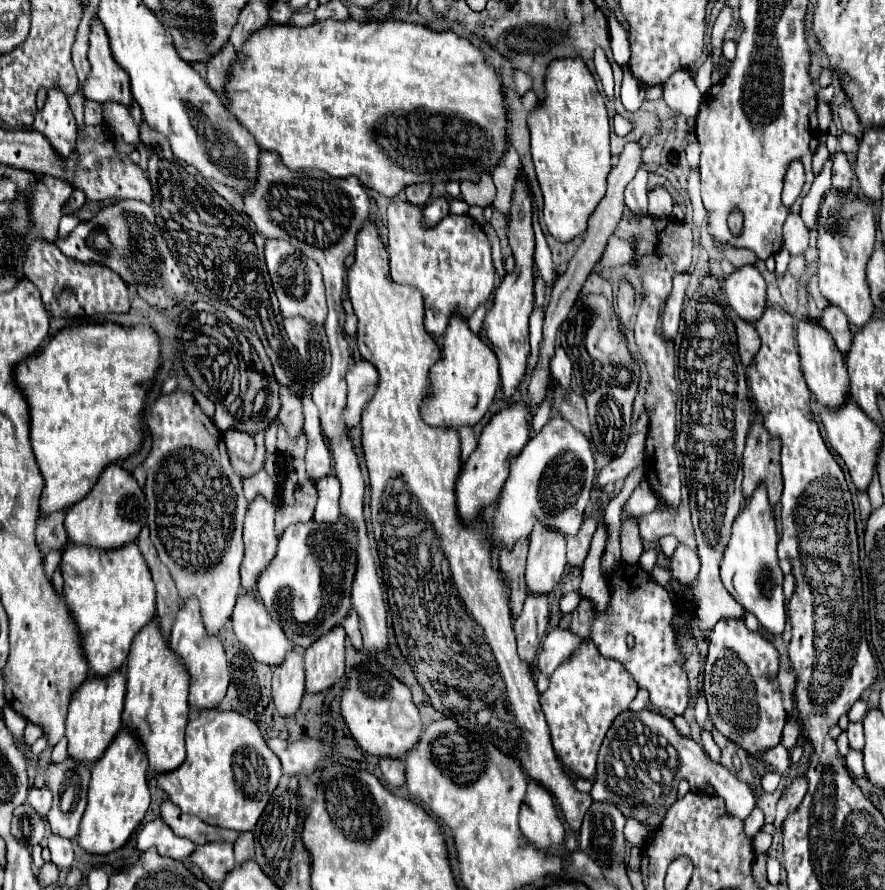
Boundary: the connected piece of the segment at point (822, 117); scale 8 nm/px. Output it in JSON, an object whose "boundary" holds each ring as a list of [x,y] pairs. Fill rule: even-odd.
{"boundary":[[[826,103],[818,105],[818,123],[820,123],[820,131],[826,133],[828,131],[828,125],[832,121],[832,113],[830,113],[830,107]]]}

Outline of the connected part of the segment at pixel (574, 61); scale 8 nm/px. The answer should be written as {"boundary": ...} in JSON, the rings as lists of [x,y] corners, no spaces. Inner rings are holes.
{"boundary":[[[564,57],[548,65],[546,97],[528,115],[528,129],[532,159],[544,195],[544,223],[558,241],[570,241],[586,231],[590,213],[606,193],[606,177],[612,167],[604,97],[598,93],[594,75],[582,57]]]}

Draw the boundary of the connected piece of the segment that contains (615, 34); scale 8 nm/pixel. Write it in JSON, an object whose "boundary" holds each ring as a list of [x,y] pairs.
{"boundary":[[[608,15],[608,27],[610,27],[610,39],[612,39],[612,53],[614,53],[614,61],[618,65],[626,65],[630,59],[630,45],[628,45],[628,37],[622,25],[618,25],[618,21],[614,19],[614,15]]]}

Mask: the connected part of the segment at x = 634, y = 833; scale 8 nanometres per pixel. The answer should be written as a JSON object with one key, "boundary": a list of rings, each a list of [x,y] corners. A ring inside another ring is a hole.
{"boundary":[[[628,819],[628,821],[626,821],[626,827],[624,827],[624,837],[626,837],[626,841],[632,843],[632,845],[640,845],[642,835],[644,835],[644,831],[642,831],[642,827],[638,825],[638,821]]]}

